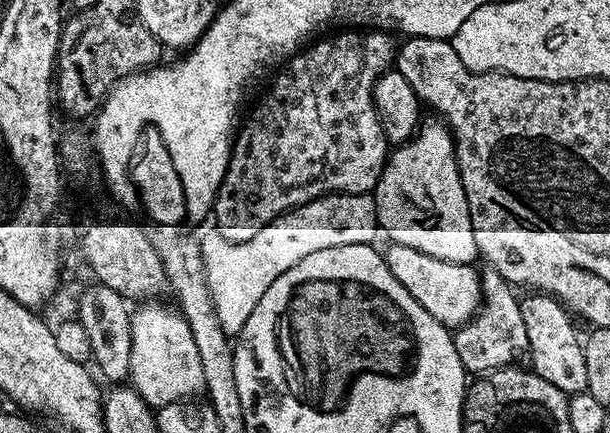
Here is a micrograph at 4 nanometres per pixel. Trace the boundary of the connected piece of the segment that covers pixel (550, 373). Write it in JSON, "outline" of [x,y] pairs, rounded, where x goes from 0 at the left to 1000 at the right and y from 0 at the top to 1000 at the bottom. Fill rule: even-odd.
{"outline":[[[880,672],[875,686],[852,688],[857,746],[864,755],[867,801],[864,822],[874,831],[872,859],[880,861],[903,894],[916,894],[930,912],[957,908],[962,901],[962,829],[954,781],[946,781],[946,760],[934,716],[911,684]]]}

